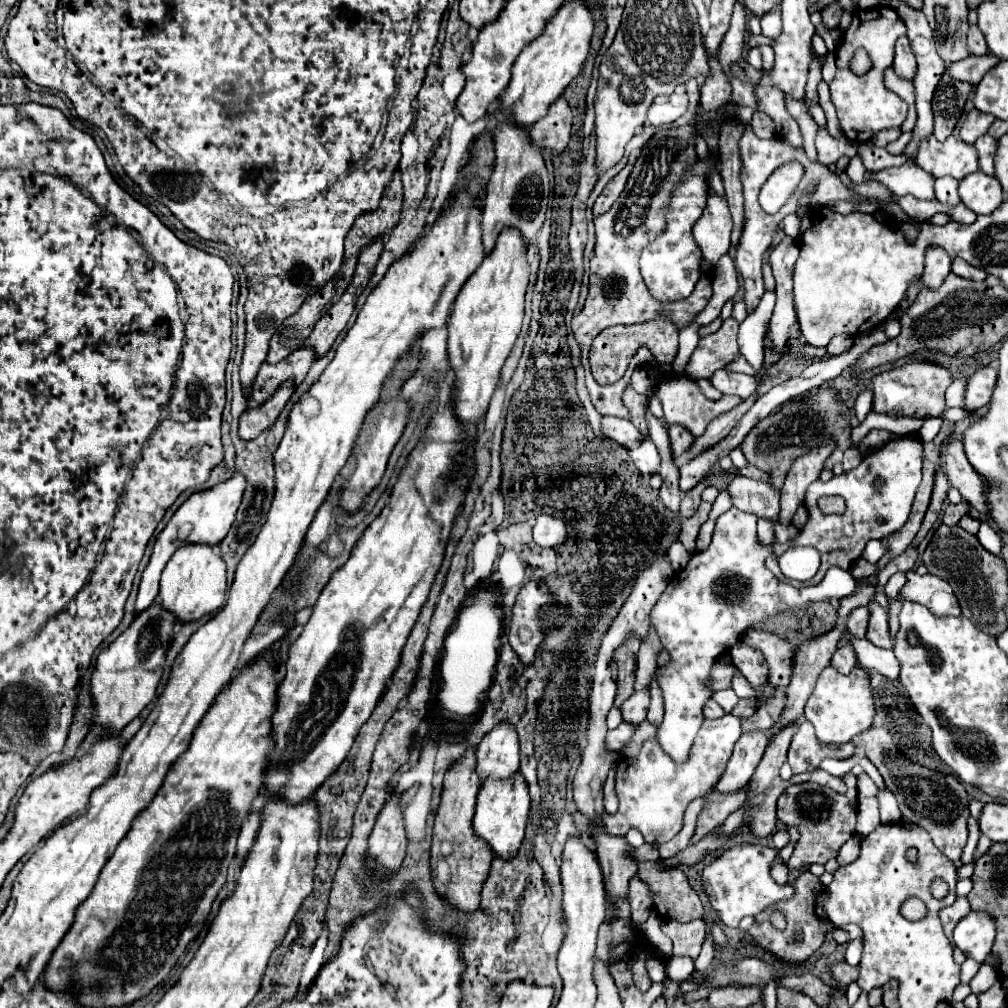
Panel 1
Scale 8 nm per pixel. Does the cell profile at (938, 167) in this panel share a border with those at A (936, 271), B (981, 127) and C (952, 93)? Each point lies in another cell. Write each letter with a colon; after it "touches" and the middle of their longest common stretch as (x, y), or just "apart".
A: apart
B: touches (965, 141)
C: touches (939, 140)

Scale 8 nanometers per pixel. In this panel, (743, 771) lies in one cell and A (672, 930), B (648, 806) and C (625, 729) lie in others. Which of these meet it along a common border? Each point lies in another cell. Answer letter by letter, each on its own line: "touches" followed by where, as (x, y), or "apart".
A: apart
B: touches (729, 758)
C: apart

